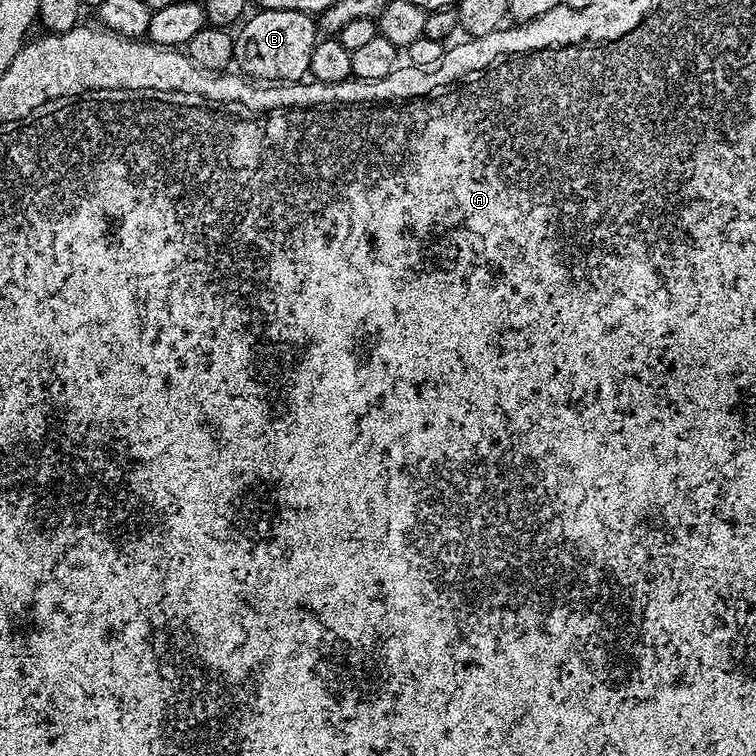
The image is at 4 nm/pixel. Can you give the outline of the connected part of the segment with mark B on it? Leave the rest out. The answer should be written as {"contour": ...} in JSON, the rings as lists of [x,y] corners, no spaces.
{"contour":[[[260,8],[254,12],[239,25],[240,33],[235,33],[235,67],[240,67],[237,69],[245,77],[256,82],[303,81],[308,76],[310,54],[314,54],[318,39],[317,21],[309,13],[298,10]]]}

